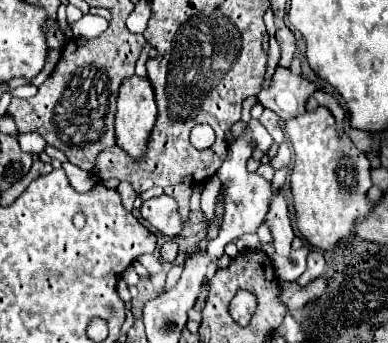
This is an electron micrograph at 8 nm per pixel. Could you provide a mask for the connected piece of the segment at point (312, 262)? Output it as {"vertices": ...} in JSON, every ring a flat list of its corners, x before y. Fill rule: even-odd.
{"vertices":[[311,250,309,252,309,258,307,258,307,270,299,276,299,284,301,286,307,286,307,282,309,280,313,280,313,278,317,278,317,276,323,276,323,272,325,272,325,258,323,258,323,252,321,250]]}

